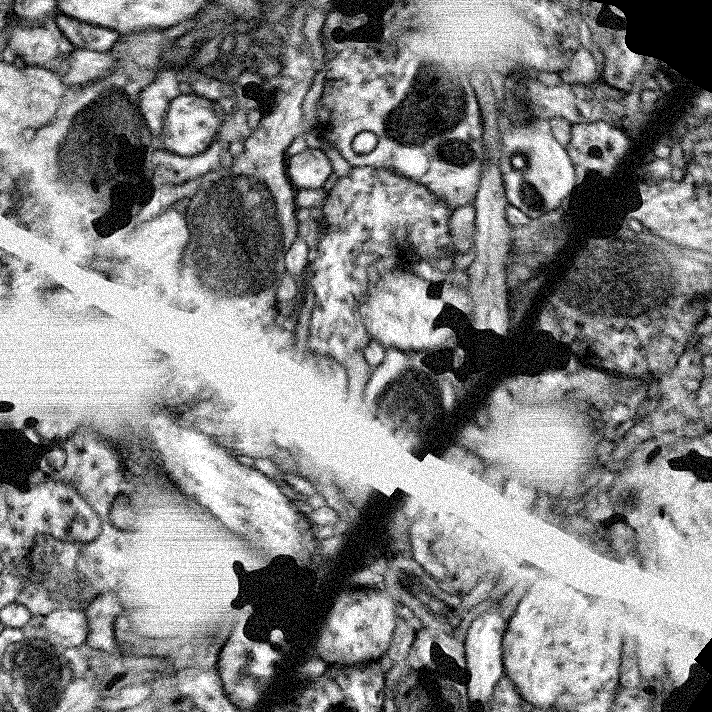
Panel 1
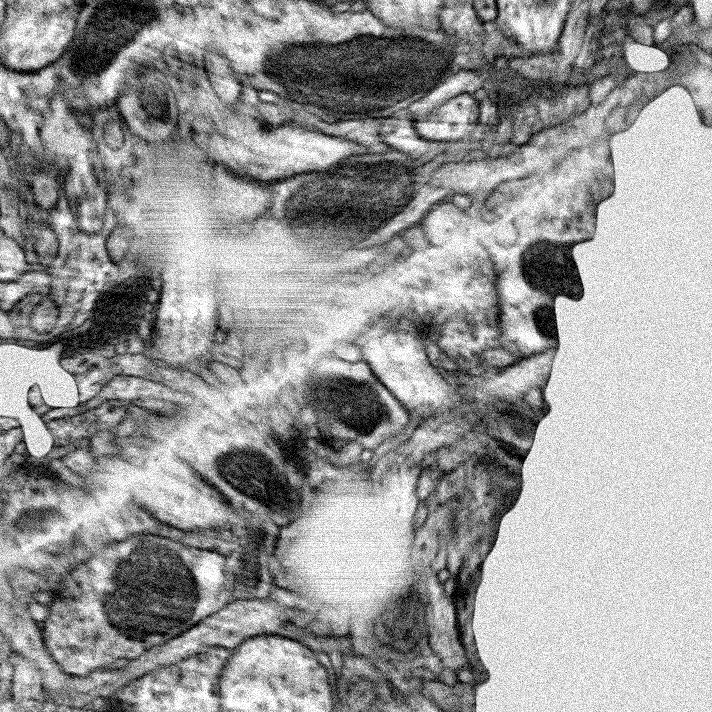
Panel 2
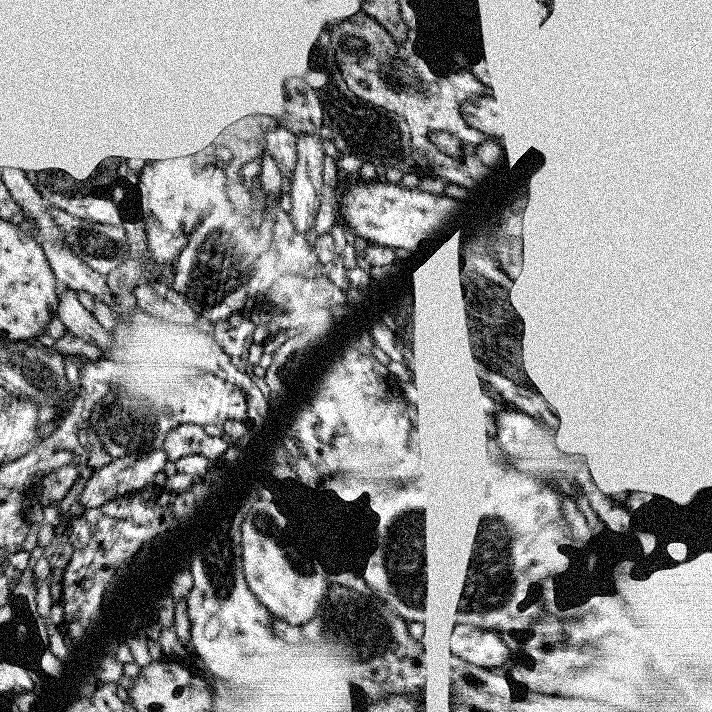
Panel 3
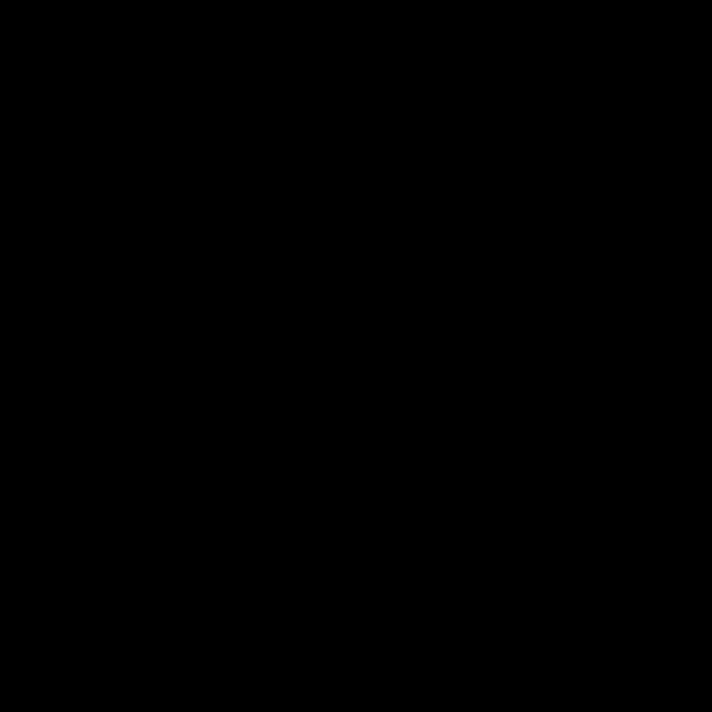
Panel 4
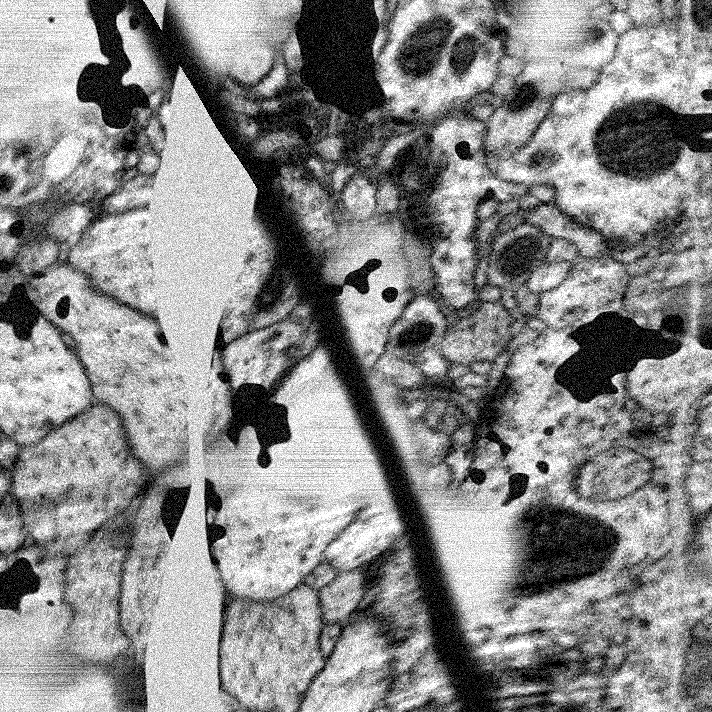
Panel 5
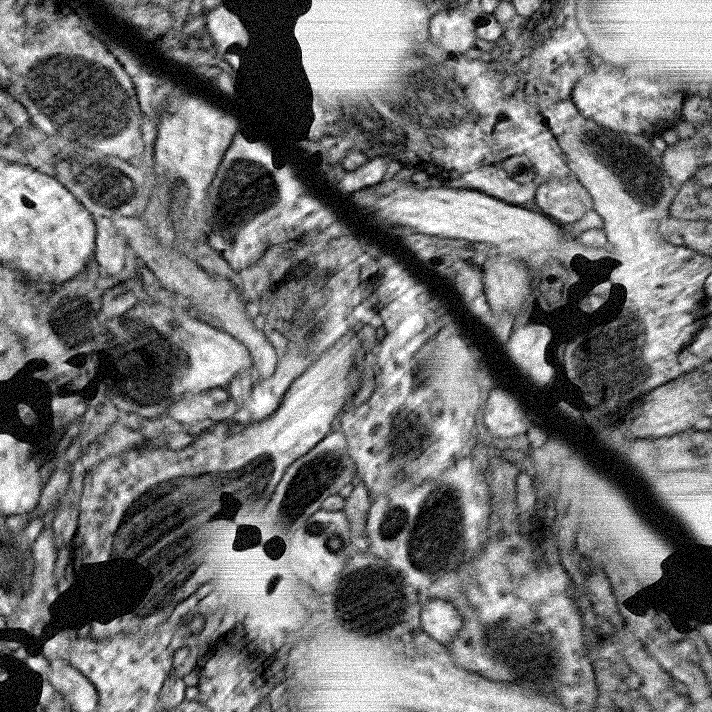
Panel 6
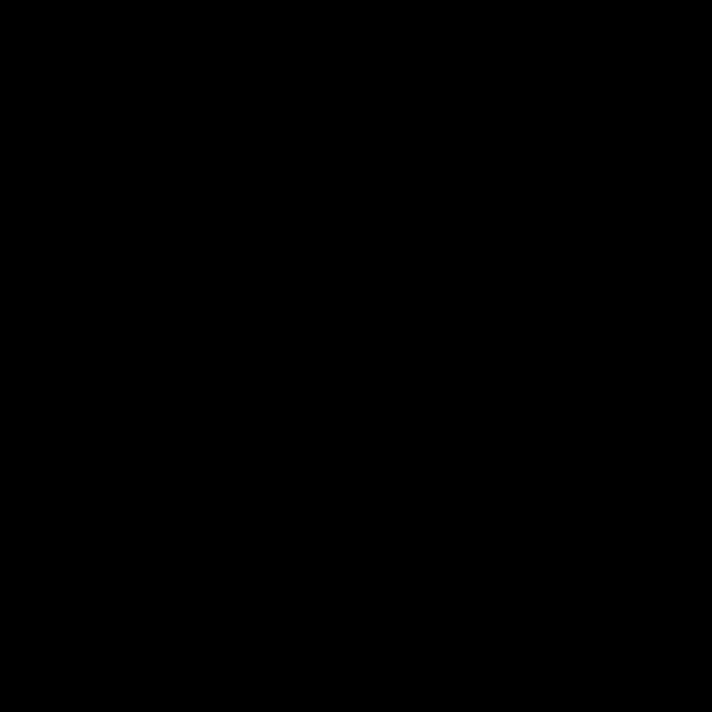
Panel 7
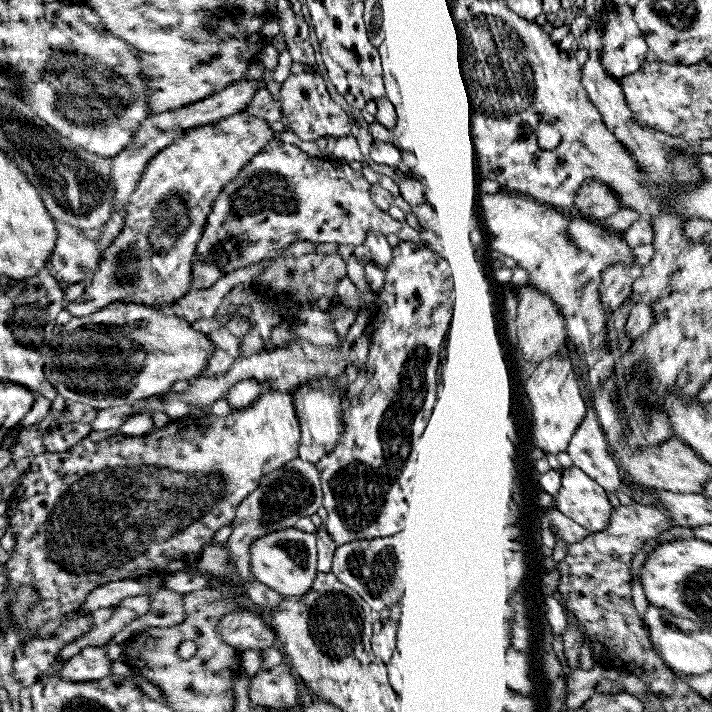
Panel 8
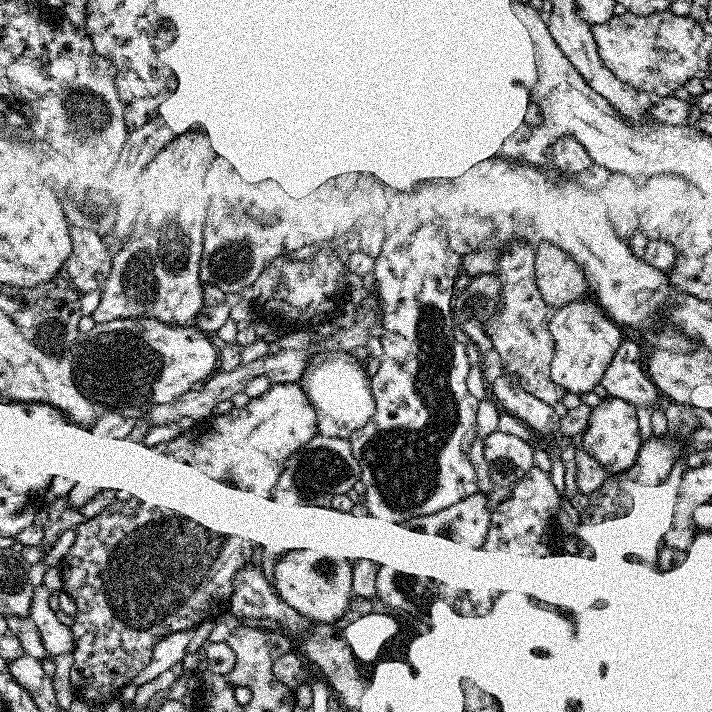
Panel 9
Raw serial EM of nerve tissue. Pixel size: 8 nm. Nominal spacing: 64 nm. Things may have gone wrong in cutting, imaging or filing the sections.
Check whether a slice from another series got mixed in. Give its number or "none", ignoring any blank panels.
5

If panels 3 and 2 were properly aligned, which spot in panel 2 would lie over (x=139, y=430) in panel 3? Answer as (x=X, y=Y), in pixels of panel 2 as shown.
(x=410, y=610)

